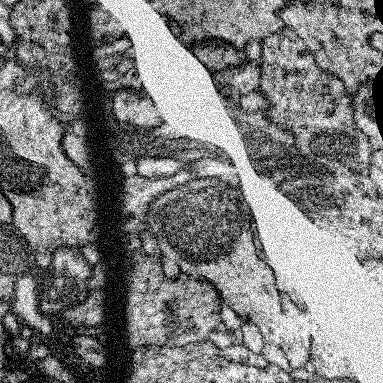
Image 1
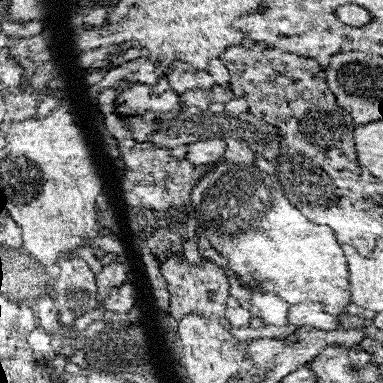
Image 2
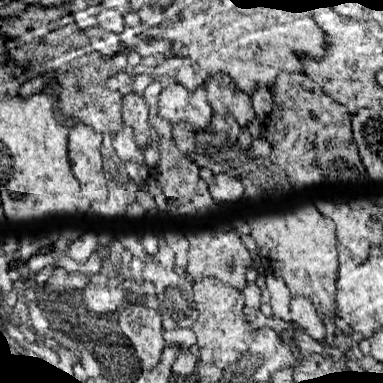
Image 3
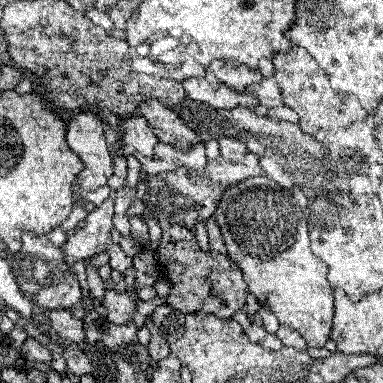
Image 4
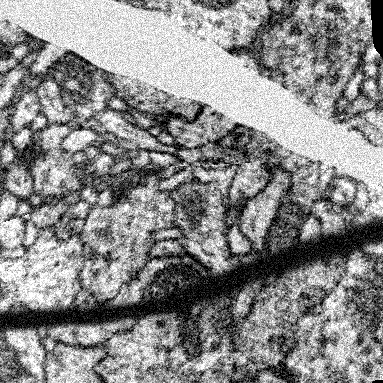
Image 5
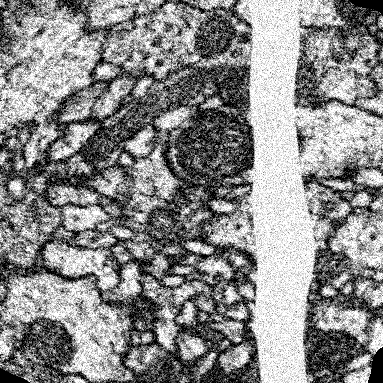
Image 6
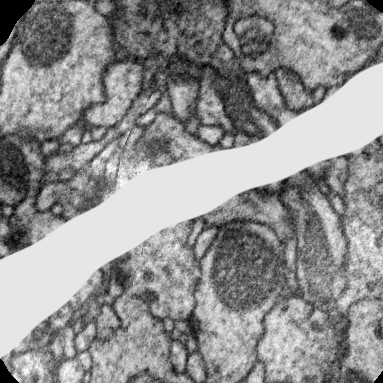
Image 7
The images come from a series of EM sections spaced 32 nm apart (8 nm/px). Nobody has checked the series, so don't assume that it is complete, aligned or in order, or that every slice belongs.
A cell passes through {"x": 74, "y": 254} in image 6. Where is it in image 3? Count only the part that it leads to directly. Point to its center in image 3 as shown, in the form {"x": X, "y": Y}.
{"x": 85, "y": 150}

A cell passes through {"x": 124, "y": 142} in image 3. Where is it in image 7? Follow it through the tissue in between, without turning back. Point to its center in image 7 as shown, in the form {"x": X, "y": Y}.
{"x": 182, "y": 94}

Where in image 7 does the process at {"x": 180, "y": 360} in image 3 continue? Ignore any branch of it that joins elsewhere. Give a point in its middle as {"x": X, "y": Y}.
{"x": 70, "y": 374}

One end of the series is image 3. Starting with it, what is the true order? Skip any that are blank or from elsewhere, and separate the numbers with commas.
3, 2, 6, 1, 4, 5, 7

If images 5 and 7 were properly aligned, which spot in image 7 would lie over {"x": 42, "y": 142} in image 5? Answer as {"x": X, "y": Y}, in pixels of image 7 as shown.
{"x": 21, "y": 221}

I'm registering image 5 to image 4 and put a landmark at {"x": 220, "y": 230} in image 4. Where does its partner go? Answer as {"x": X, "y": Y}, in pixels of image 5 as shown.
{"x": 169, "y": 255}

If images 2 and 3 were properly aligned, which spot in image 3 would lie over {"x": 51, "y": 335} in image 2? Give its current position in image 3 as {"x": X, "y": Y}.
{"x": 11, "y": 267}

